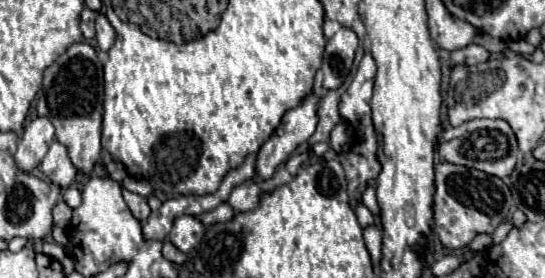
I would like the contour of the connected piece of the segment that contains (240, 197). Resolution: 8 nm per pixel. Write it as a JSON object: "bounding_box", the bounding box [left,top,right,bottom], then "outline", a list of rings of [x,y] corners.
{"bounding_box":[227,182,265,212],"outline":[[[245,182],[231,192],[227,204],[233,206],[235,212],[249,212],[249,210],[257,208],[261,194],[265,194],[265,190],[261,186],[257,186],[255,182]]]}

